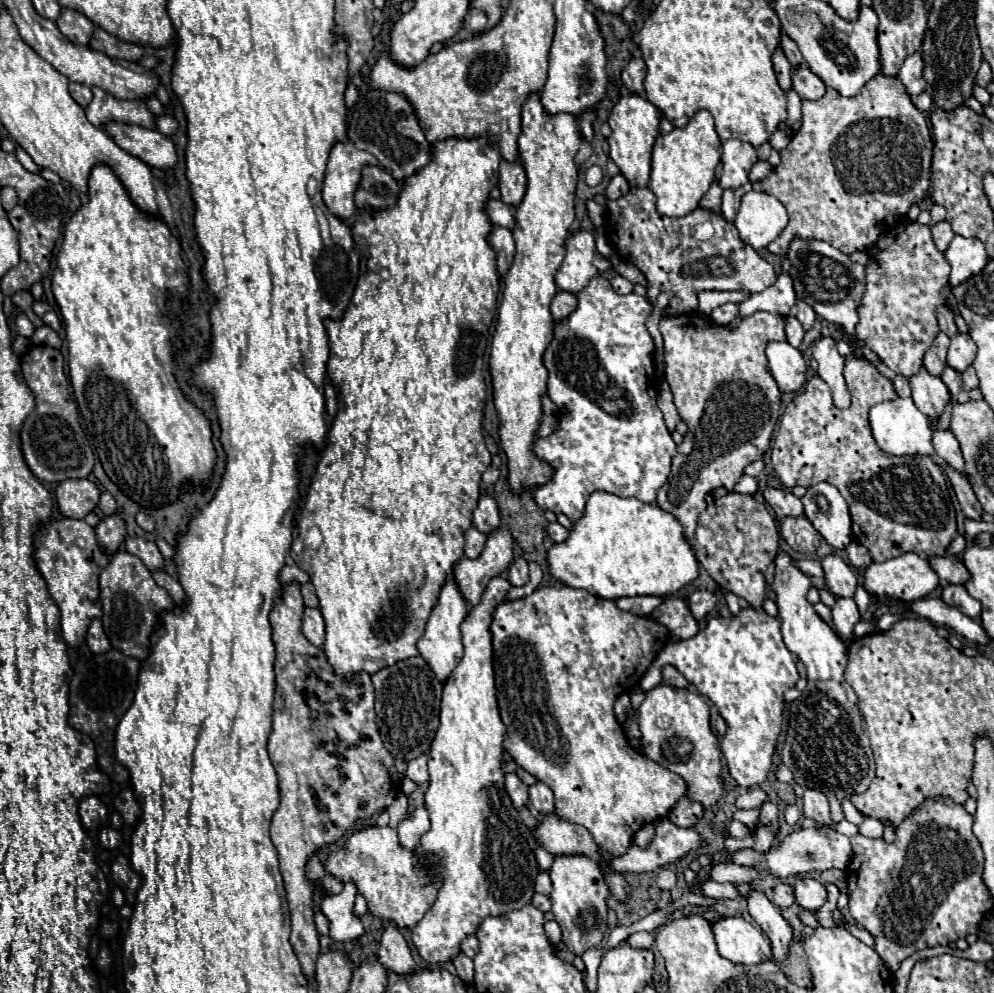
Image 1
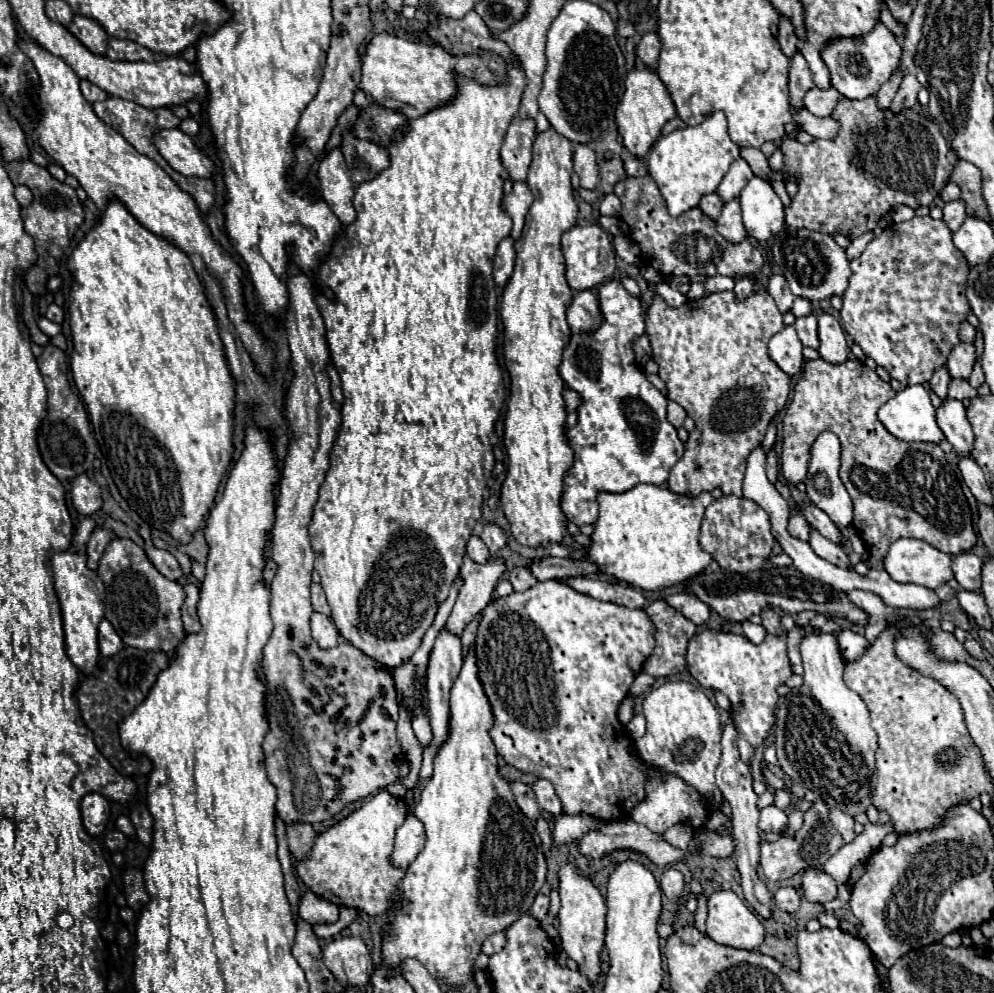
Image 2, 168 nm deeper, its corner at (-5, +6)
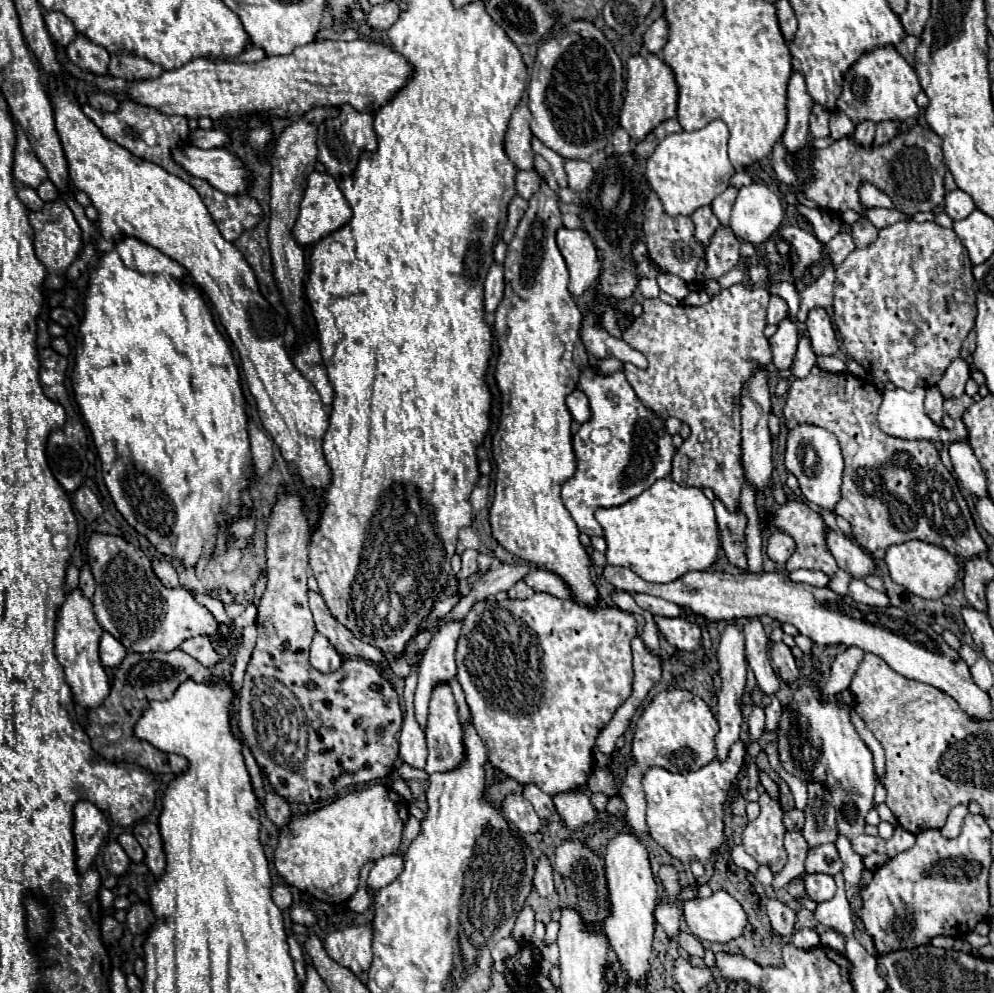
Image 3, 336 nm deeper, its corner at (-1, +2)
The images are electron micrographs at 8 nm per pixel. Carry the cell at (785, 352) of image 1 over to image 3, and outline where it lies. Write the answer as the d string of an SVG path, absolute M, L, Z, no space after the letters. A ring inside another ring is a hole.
M782 320L778 324L778 332L770 338L772 360L778 370L788 370L794 362L794 354L798 348L798 326L792 320Z

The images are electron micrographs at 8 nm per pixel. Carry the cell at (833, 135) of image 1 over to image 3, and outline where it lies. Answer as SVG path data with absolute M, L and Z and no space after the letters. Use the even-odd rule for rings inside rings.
M916 124L908 132L896 134L888 144L880 148L860 148L854 140L842 138L836 140L826 150L812 152L812 176L804 180L804 194L808 200L814 200L818 206L830 212L838 210L856 210L862 212L862 204L858 198L858 188L862 182L872 182L882 192L886 192L894 206L904 214L916 214L936 210L944 206L944 174L946 166L942 160L942 148L936 142L926 142L922 136L922 128ZM922 178L922 184L920 184Z

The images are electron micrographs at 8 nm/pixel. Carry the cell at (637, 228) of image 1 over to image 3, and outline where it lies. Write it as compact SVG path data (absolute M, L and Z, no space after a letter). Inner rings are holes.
M652 192L646 208L644 208L644 238L646 238L646 246L648 246L648 254L650 260L668 274L674 274L678 278L682 278L684 282L692 284L696 280L696 266L700 262L700 258L704 258L704 246L698 244L694 240L694 224L690 220L690 216L668 216L662 208L660 198Z

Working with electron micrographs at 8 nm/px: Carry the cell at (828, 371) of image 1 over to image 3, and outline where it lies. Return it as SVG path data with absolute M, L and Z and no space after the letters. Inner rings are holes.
M812 308L808 312L806 328L808 328L808 336L810 336L812 350L816 356L834 356L838 352L836 332L824 308Z

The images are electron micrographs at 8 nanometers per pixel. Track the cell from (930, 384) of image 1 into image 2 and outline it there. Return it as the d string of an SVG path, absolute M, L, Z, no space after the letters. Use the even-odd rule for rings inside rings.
M946 398L942 402L942 406L936 408L936 422L956 452L960 452L960 454L972 452L974 436L972 436L970 422L966 418L964 404L960 400Z

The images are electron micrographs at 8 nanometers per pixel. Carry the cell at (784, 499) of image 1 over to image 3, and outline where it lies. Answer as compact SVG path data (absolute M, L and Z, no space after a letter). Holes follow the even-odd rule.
M828 532L828 548L832 552L832 556L836 558L838 566L848 572L854 578L862 578L862 576L872 576L876 572L876 564L872 560L872 556L854 540L846 538L844 534L836 534L836 532Z

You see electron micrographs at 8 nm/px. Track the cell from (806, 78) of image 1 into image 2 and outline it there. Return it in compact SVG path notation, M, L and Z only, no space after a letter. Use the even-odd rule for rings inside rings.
M812 88L808 90L808 94L804 96L804 106L808 112L812 112L814 116L830 116L830 112L834 110L836 102L838 102L840 94L836 88L828 88L828 90L820 90L820 88Z

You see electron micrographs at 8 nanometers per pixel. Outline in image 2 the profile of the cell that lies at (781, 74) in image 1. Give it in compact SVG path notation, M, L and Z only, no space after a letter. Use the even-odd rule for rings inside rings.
M780 18L780 32L778 32L778 44L780 44L780 50L788 56L788 58L792 58L792 54L798 50L798 38L796 38L796 34L794 34L794 28L792 28L792 24L790 24L790 20L788 18Z

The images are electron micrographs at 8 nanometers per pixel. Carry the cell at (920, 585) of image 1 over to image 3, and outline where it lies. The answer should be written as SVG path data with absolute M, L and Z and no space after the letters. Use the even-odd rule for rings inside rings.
M908 540L904 544L890 546L886 550L884 560L892 580L922 598L942 598L954 586L958 578L958 570L960 570L956 558L948 550L922 542L922 540Z

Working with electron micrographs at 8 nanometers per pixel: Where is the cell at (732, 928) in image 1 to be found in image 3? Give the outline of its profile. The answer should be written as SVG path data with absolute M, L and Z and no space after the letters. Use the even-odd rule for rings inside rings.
M724 890L708 898L686 900L682 904L682 916L696 938L720 944L738 938L746 926L746 914L740 902Z

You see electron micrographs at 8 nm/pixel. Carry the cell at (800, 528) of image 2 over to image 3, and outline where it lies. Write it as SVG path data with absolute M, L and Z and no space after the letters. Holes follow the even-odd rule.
M772 532L772 536L768 538L768 546L766 546L766 552L768 552L768 558L776 564L784 564L792 552L794 552L796 544L794 540L784 534L784 532Z

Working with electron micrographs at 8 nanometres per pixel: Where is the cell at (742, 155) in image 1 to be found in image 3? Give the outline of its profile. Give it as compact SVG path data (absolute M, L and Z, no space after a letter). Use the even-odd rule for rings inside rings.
M728 186L720 196L716 196L712 200L712 212L716 214L716 218L720 220L722 226L728 226L730 224L730 212L732 212L732 206L734 206L734 200L736 200L736 194L738 194L738 188L732 188Z

